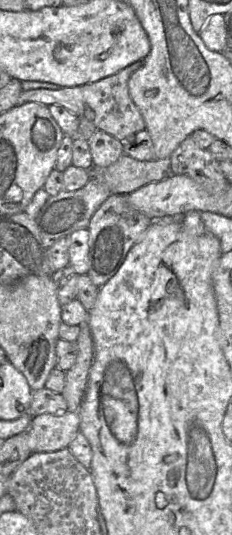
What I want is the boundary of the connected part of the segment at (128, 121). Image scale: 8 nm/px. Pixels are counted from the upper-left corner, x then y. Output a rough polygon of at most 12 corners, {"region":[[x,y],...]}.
{"region":[[143,61],[90,84],[22,91],[18,105],[61,105],[124,142],[146,130],[128,90]]}

